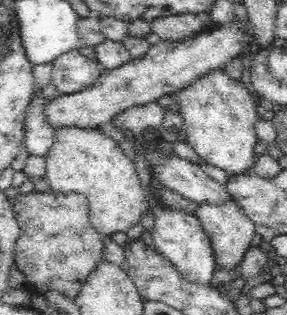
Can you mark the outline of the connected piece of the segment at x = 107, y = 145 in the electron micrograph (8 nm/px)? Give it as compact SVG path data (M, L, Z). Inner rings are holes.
M61 127L55 130L54 142L46 155L46 175L52 192L83 195L89 203L90 223L102 237L125 233L139 225L152 209L149 196L131 162L117 143L97 128Z

